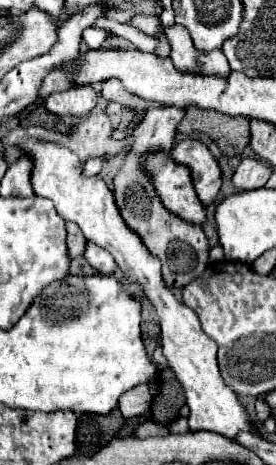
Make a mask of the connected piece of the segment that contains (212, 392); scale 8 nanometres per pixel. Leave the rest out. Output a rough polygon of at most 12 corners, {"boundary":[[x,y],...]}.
{"boundary":[[21,148],[35,194],[115,258],[159,316],[189,428],[255,432],[219,378],[215,342],[165,286],[159,258],[69,148]]}

